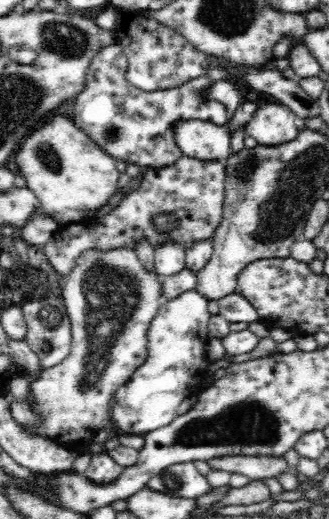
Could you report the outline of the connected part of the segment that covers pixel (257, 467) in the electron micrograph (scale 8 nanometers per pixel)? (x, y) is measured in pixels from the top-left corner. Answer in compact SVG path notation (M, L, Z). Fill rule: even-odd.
M225 456L207 462L210 468L225 469L228 473L239 473L251 480L277 478L283 472L289 472L285 458L279 456Z

